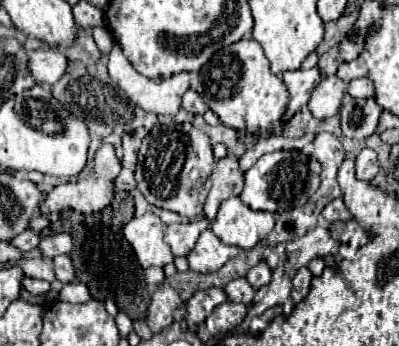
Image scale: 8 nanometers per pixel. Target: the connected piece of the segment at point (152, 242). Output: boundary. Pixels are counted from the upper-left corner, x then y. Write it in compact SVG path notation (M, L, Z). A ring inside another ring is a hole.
M145 213L141 217L133 217L125 225L123 233L131 243L141 267L163 267L173 263L171 249L163 241L163 223L157 215Z

